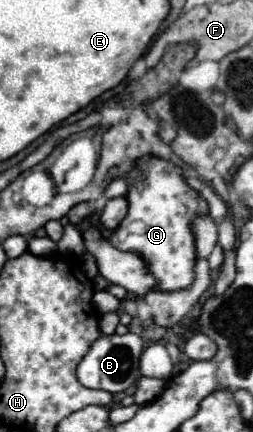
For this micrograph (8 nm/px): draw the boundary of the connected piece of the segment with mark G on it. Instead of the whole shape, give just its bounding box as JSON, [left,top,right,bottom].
[109,155,209,291]

